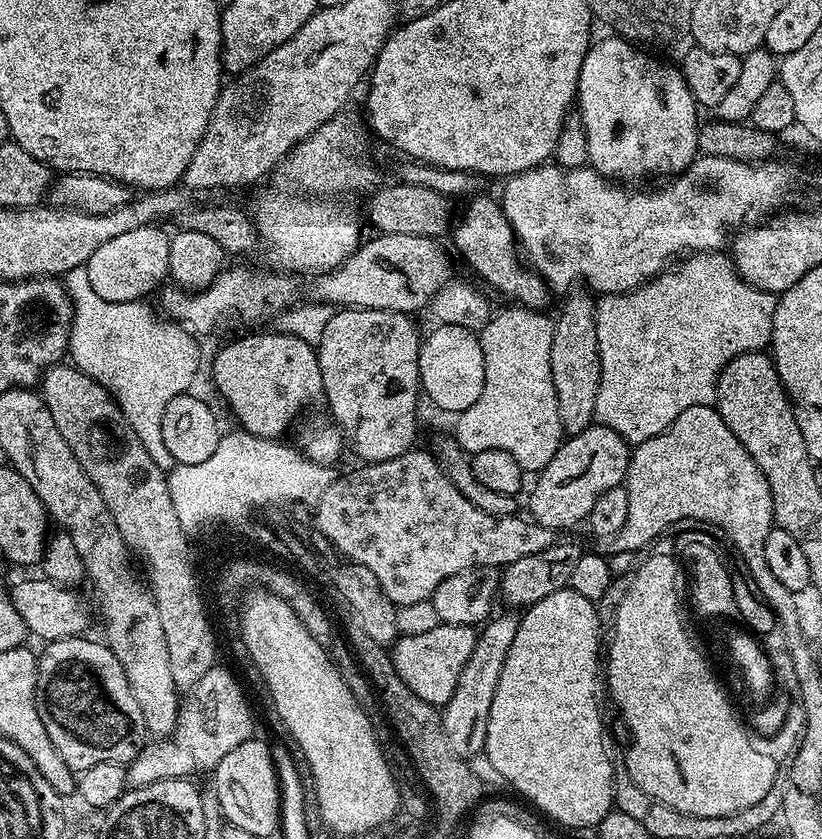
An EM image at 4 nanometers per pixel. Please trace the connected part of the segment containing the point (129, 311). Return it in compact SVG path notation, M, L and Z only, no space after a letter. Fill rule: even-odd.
M87 265L66 272L64 285L73 307L68 340L73 367L94 377L113 394L154 464L168 473L175 460L162 439L162 418L171 399L191 389L200 368L199 339L175 321L162 319L146 302L116 303L99 297L90 283Z

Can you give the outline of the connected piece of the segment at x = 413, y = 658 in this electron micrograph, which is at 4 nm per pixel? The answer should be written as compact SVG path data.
M439 624L434 630L426 630L426 634L400 636L390 648L392 665L398 678L402 678L422 702L443 706L450 702L458 678L466 662L470 662L470 654L474 654L477 635L477 629L470 624Z

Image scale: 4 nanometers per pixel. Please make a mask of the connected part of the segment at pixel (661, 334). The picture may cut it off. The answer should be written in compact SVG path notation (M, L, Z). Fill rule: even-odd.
M723 251L698 252L689 255L681 268L669 267L667 270L649 280L647 284L640 285L630 292L614 292L604 294L595 301L596 329L598 330L598 354L600 355L600 385L598 386L598 402L596 403L595 419L605 424L610 430L614 430L629 445L635 446L646 442L646 438L654 438L654 434L662 434L682 414L682 410L690 410L690 406L715 405L716 383L720 372L735 356L741 356L747 352L759 352L767 349L772 342L772 327L774 326L774 310L777 297L766 290L758 290L750 286L736 273L731 259Z

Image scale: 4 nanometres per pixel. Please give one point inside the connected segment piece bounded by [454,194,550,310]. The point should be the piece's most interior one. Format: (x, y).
(485, 240)

